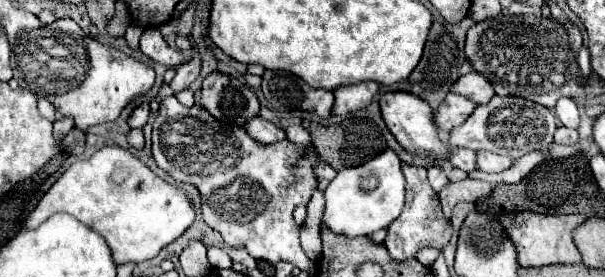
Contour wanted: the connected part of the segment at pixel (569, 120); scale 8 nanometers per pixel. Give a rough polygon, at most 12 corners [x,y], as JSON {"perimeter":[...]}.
{"perimeter":[[559,99],[555,113],[565,127],[579,127],[579,109],[573,99]]}

